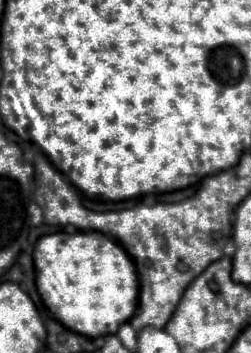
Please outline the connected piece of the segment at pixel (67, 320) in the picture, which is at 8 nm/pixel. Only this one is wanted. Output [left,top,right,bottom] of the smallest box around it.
[34,233,139,337]

